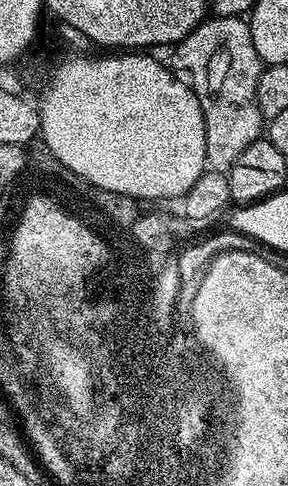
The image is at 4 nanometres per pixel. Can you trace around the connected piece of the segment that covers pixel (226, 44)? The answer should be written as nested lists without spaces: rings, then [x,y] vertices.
[[[209,16],[190,35],[177,41],[171,53],[171,68],[177,74],[186,75],[188,86],[192,88],[192,93],[202,107],[206,127],[206,159],[204,160],[206,169],[227,175],[230,167],[234,167],[238,155],[242,155],[242,151],[246,151],[250,143],[261,140],[262,130],[266,125],[264,116],[258,111],[258,75],[262,62],[258,51],[254,51],[254,39],[250,39],[247,20],[243,16]]]

